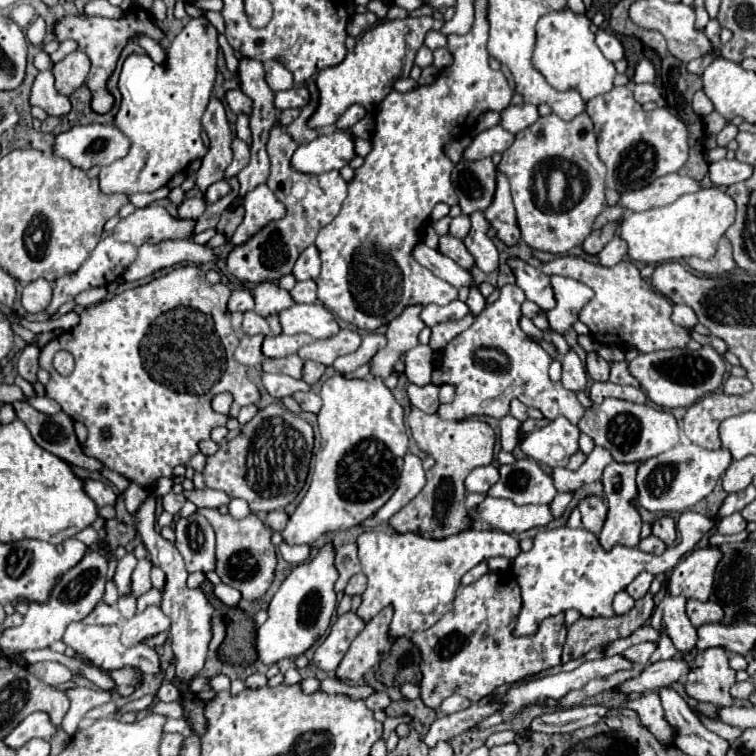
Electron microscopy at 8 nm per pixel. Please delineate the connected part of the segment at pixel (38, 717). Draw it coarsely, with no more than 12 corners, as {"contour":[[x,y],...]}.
{"contour":[[46,712],[24,718],[6,738],[18,750],[32,738],[50,740],[58,726]]}

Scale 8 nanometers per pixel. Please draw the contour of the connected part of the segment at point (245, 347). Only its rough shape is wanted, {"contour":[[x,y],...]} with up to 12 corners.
{"contour":[[262,334],[242,336],[234,358],[244,366],[264,360]]}

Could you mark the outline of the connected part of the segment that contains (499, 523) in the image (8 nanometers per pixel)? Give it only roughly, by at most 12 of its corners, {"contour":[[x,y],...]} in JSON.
{"contour":[[486,496],[476,514],[490,528],[520,534],[552,522],[548,506]]}

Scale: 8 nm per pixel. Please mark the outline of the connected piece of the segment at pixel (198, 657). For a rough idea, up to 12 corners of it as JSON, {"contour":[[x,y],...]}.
{"contour":[[154,496],[136,530],[166,572],[162,612],[170,616],[176,676],[188,690],[204,666],[214,608],[186,586],[178,548],[156,532]]}

